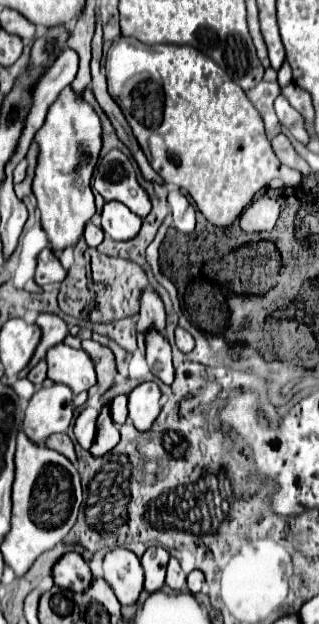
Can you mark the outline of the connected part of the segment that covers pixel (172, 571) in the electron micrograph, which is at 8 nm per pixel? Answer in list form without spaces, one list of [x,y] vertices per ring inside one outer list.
[[[171,558],[169,566],[167,566],[167,580],[165,580],[165,584],[169,588],[173,588],[173,590],[183,590],[187,586],[185,580],[187,580],[187,574],[181,570],[177,558]]]

